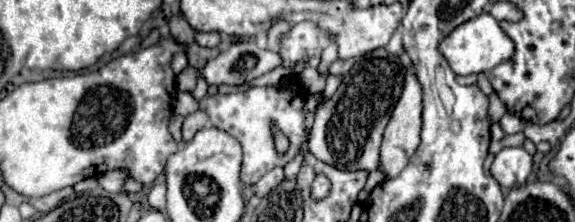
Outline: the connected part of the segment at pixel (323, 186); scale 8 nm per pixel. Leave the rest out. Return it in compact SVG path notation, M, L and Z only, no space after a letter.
M316 173L310 189L312 189L312 199L314 199L314 201L324 199L324 197L330 193L330 181L328 181L328 177L322 175L322 173Z

